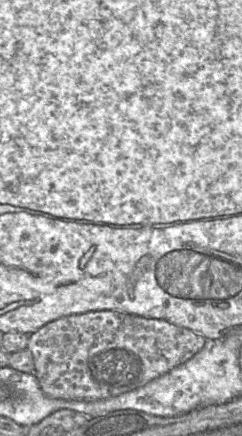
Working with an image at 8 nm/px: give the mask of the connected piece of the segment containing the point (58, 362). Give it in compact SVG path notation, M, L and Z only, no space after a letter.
M93 311L81 314L67 315L51 321L39 330L29 335L29 342L27 349L32 353L34 359L34 372L42 391L50 398L64 399L64 400L101 400L111 397L116 397L121 394L138 389L150 381L168 373L175 367L185 363L191 359L195 354L201 351L206 345L207 339L202 335L169 323L164 320L143 318L136 315L120 313L117 311Z

